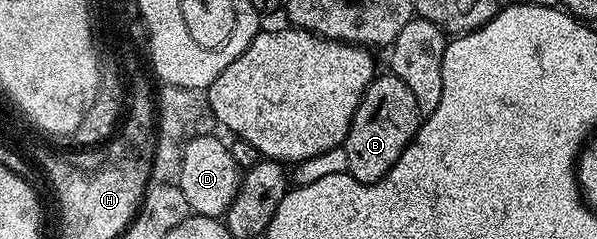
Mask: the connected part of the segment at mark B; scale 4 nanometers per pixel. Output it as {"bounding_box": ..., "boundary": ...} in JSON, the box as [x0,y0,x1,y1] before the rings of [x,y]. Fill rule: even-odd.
{"bounding_box":[344,72,420,182],"boundary":[[[389,72],[379,73],[368,84],[365,94],[350,121],[344,148],[348,152],[346,173],[358,182],[378,182],[400,160],[404,148],[416,136],[420,115],[416,108],[416,96],[400,76]]]}

